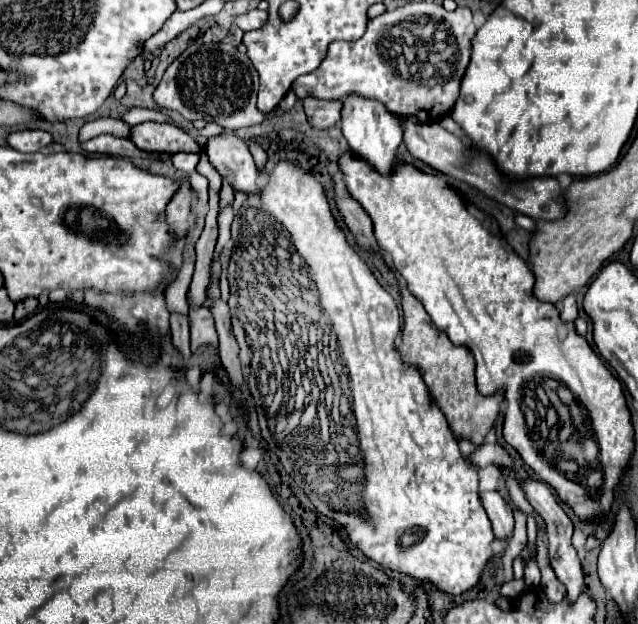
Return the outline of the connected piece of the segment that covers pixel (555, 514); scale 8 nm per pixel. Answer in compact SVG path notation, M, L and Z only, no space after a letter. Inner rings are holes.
M527 478L523 482L519 482L521 490L525 492L525 498L529 500L529 504L533 506L533 510L545 520L545 526L547 526L547 538L549 538L549 558L551 558L551 568L555 570L557 578L565 584L567 588L567 596L571 598L577 598L577 594L583 590L583 572L581 572L581 562L579 562L579 556L577 556L577 550L573 548L571 544L571 534L573 534L573 524L569 520L569 516L563 512L563 508L557 504L553 492L549 490L549 486L541 480L535 480L535 478Z

